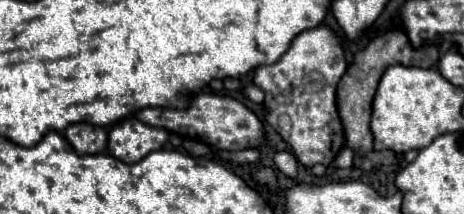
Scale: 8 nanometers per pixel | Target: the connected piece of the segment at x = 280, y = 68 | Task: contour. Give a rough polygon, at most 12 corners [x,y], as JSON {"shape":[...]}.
{"shape":[[329,26],[301,32],[255,68],[267,122],[303,166],[345,147]]}

